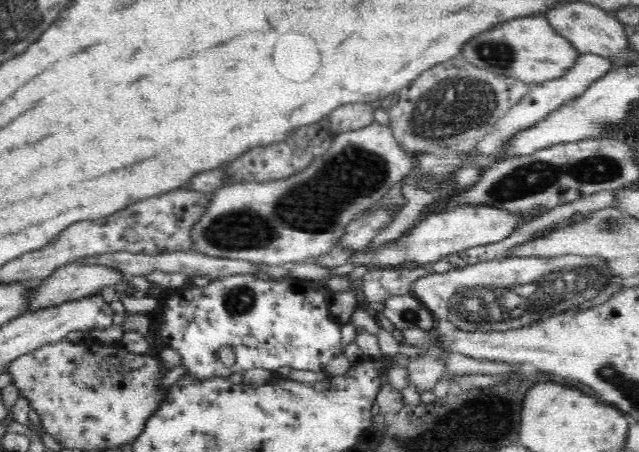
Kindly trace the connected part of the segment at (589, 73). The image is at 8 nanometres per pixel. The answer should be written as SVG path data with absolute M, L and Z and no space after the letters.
M580 54L577 63L569 68L566 75L561 76L560 79L554 79L552 82L538 83L536 86L532 86L528 94L524 94L524 98L496 122L494 130L490 134L486 134L481 142L478 143L478 147L484 153L488 153L488 156L482 158L482 164L489 166L492 160L497 160L493 158L493 154L501 149L501 144L506 137L509 137L516 131L526 130L526 128L534 126L538 120L542 120L548 114L548 111L555 109L562 102L582 93L591 81L598 80L599 77L608 74L613 67L606 59L600 59L599 56Z

